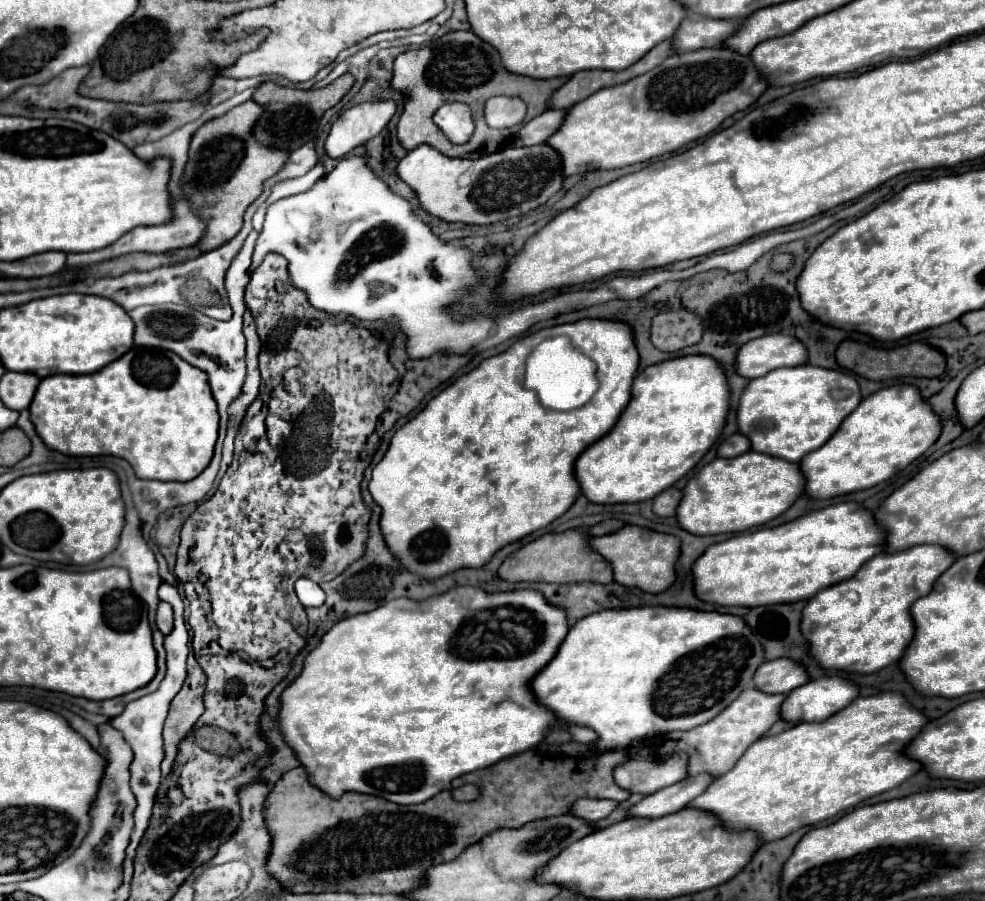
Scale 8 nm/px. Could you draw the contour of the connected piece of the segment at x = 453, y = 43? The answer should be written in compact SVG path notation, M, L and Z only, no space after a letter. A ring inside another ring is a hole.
M450 31L430 43L424 49L408 49L400 53L394 61L394 79L392 87L400 89L406 95L404 113L398 121L398 139L400 143L410 151L416 149L422 143L428 143L442 151L448 157L464 157L464 159L478 159L486 153L496 153L502 149L502 145L518 133L522 125L510 127L510 129L492 129L484 121L484 103L486 99L494 95L518 95L528 105L528 115L524 119L530 121L534 115L540 115L550 109L550 97L556 89L560 89L568 79L556 77L556 79L532 79L522 77L516 73L506 71L506 67L500 61L498 51L482 41L474 31ZM442 103L466 103L472 109L474 119L474 135L468 143L454 145L442 135L440 127L432 121L432 115Z

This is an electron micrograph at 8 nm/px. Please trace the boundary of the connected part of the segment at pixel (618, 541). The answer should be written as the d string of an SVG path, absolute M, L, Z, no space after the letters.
M628 525L612 535L594 537L592 547L612 563L614 581L624 583L626 587L638 587L648 593L662 593L676 581L674 565L680 557L680 539L674 535Z

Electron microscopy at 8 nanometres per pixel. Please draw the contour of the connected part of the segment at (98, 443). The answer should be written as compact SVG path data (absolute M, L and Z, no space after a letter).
M132 347L96 373L44 377L28 407L30 421L48 449L64 455L114 455L126 459L140 479L190 481L208 467L218 439L218 411L206 373L172 351Z

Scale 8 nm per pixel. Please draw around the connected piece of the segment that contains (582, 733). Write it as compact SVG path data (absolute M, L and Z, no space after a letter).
M566 725L568 727L568 731L570 731L570 735L572 735L572 739L574 741L580 741L580 743L592 743L592 741L596 741L596 731L592 731L592 729L588 729L588 727L582 727L582 725Z

